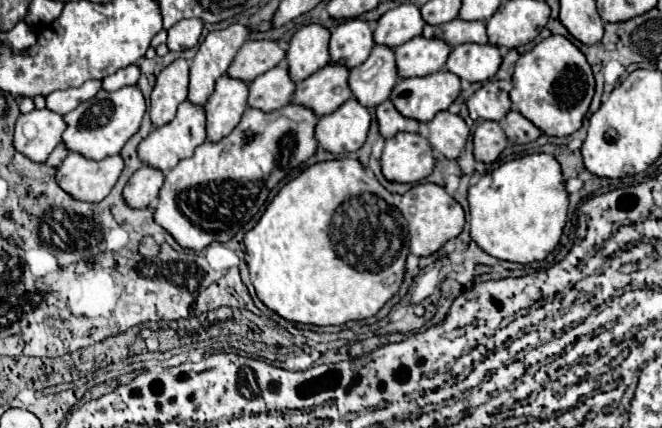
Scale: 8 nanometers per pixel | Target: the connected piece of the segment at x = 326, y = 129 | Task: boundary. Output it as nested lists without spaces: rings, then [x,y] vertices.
[[[348,99],[334,113],[318,119],[316,139],[330,153],[350,153],[358,151],[370,131],[372,115],[370,111],[358,103],[358,99]]]

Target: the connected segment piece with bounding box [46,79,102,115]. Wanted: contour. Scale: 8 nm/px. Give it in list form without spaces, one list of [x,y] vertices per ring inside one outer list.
[[[90,79],[90,81],[86,81],[80,87],[68,87],[68,89],[54,91],[54,93],[46,95],[46,107],[50,111],[66,115],[74,107],[78,107],[78,103],[84,103],[86,99],[92,99],[100,89],[102,89],[102,81]]]

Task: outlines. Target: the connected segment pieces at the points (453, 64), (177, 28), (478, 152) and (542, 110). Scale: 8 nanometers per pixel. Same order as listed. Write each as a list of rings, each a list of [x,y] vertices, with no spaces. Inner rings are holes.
[[[464,43],[452,49],[446,69],[458,75],[460,79],[468,79],[470,83],[484,83],[492,79],[502,65],[500,47],[496,45],[478,45],[478,43]]]
[[[182,19],[168,31],[168,49],[170,51],[182,51],[190,49],[198,43],[202,33],[202,21],[200,19]]]
[[[482,121],[474,131],[474,157],[482,163],[494,163],[506,147],[506,135],[496,121]]]
[[[550,35],[548,39],[540,41],[534,49],[520,55],[520,59],[516,61],[516,67],[514,67],[512,83],[514,83],[514,89],[510,91],[510,99],[512,99],[514,109],[522,111],[522,115],[526,115],[526,119],[530,119],[544,135],[550,135],[550,137],[568,137],[568,135],[576,133],[582,127],[584,115],[594,97],[592,67],[586,61],[586,55],[564,35]]]

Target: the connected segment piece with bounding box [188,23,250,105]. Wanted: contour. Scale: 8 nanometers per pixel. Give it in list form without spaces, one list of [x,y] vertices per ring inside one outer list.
[[[230,23],[226,29],[212,31],[200,45],[196,57],[190,65],[190,93],[192,103],[204,105],[212,91],[214,81],[224,75],[238,53],[238,49],[248,41],[248,27],[242,23]]]

